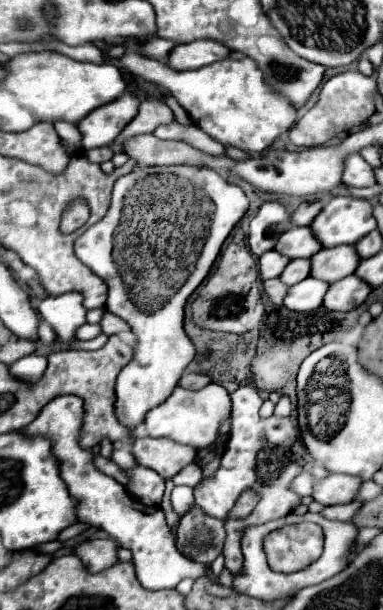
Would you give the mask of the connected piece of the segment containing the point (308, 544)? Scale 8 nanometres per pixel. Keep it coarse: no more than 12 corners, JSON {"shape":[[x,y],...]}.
{"shape":[[302,522],[270,532],[274,572],[296,572],[322,554],[322,528]]}

